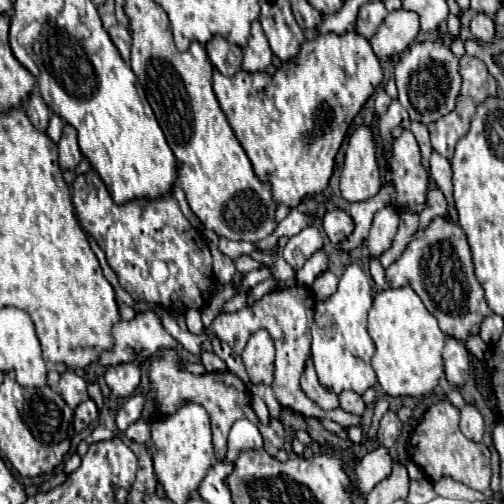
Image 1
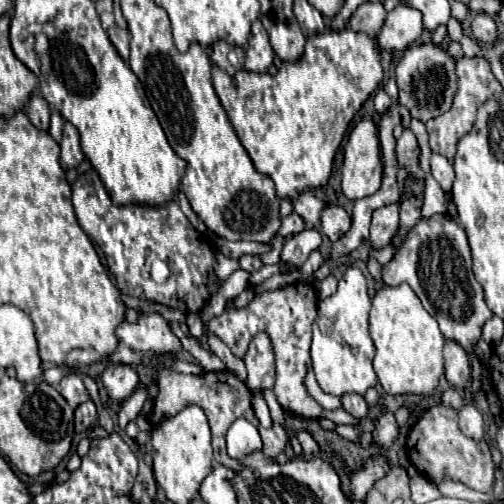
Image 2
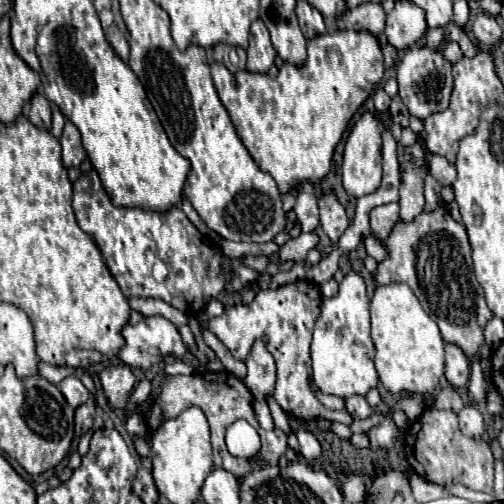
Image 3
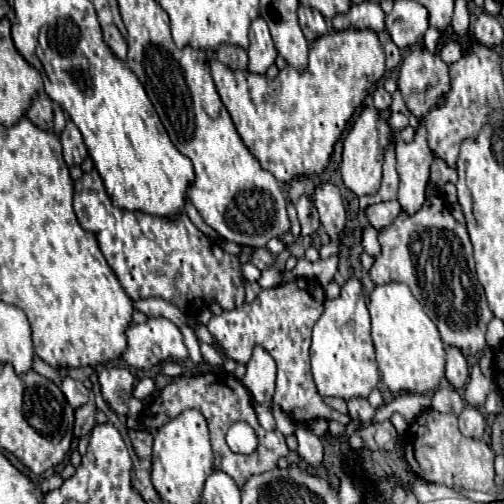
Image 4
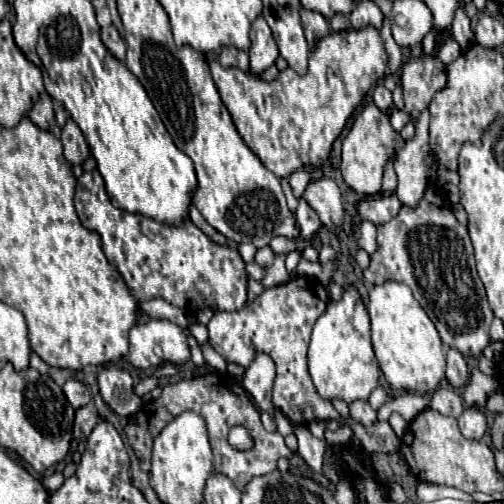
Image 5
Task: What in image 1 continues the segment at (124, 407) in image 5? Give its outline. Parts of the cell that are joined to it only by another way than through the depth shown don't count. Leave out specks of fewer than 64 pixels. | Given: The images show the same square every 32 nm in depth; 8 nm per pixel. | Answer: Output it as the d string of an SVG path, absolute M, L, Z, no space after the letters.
M130 360L126 364L118 364L118 366L110 366L106 368L104 380L110 386L110 390L120 396L120 398L128 398L136 392L138 384L140 384L140 362L138 360Z

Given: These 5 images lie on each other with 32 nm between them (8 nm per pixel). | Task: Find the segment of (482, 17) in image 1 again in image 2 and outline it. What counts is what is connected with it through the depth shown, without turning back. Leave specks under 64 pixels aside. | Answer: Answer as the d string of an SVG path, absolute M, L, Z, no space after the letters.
M476 14L476 18L472 20L472 34L478 42L486 42L492 44L496 40L496 22L494 18L490 18L488 14Z

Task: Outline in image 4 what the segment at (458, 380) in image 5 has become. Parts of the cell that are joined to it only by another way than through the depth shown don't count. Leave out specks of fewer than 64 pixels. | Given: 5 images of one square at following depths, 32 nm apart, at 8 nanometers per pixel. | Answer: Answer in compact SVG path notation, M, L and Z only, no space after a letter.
M456 346L446 348L446 378L454 388L464 388L468 382L468 362Z

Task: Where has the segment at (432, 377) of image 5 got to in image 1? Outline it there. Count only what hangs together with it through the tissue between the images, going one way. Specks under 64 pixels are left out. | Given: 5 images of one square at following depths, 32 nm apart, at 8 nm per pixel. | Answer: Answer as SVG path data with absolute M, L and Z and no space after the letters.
M388 288L376 294L368 314L368 334L376 344L372 366L388 396L424 396L438 386L444 374L442 348L446 334L412 288Z

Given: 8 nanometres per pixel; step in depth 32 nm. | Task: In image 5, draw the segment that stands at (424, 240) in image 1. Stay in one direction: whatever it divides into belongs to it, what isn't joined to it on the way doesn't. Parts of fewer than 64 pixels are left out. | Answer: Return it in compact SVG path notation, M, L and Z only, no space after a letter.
M428 186L418 208L412 210L412 208L402 206L396 218L392 218L384 226L378 226L378 252L374 252L370 258L372 258L372 264L368 270L364 270L364 278L370 284L384 284L390 280L406 284L412 290L414 298L424 308L424 312L428 314L428 318L436 324L444 346L460 350L466 358L478 358L482 350L490 344L488 328L490 328L494 314L488 306L484 286L480 284L480 278L476 276L472 242L468 238L466 226L462 226L454 218L450 202L442 194L442 190Z

